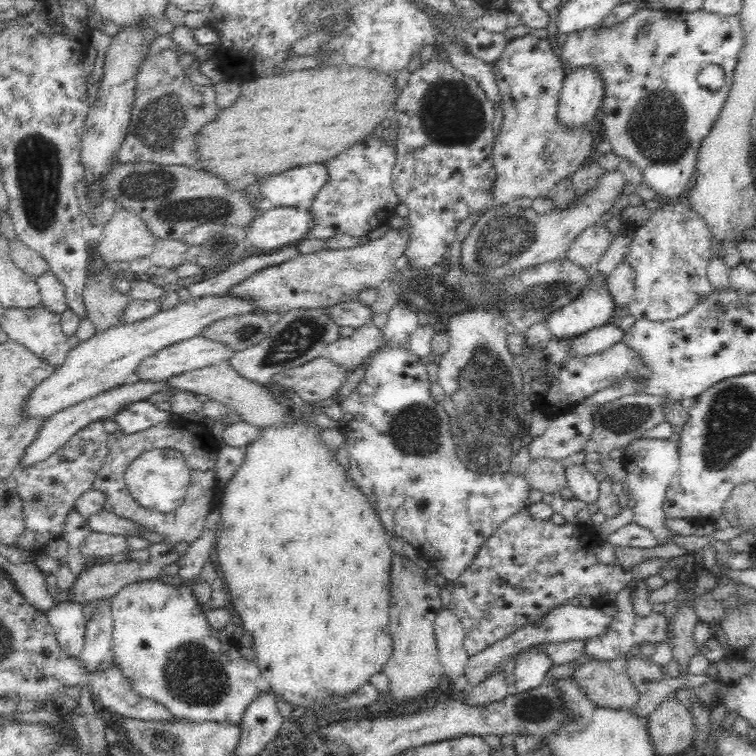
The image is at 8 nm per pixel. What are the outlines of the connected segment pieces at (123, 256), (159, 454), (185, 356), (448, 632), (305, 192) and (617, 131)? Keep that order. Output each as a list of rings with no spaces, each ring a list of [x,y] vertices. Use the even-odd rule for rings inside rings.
[[[120,208],[108,219],[104,225],[103,234],[98,240],[98,254],[101,266],[117,264],[119,262],[132,262],[143,257],[149,257],[156,248],[159,240],[152,235],[144,221],[129,208]]]
[[[153,448],[143,452],[128,465],[124,478],[129,493],[142,508],[162,513],[172,512],[183,503],[191,481],[186,459],[172,448]]]
[[[201,334],[181,340],[145,358],[132,375],[133,380],[168,381],[172,376],[229,360],[232,352],[224,343],[204,338]]]
[[[446,604],[434,620],[434,634],[439,662],[451,683],[463,674],[469,655],[464,647],[465,631],[460,620],[448,610]]]
[[[308,164],[267,177],[261,182],[261,194],[265,204],[272,207],[309,208],[311,200],[328,181],[328,171],[324,164]]]
[[[650,6],[638,9],[632,16],[626,18],[622,22],[609,27],[588,27],[578,32],[572,32],[566,37],[566,41],[561,48],[557,48],[560,54],[560,59],[564,62],[567,71],[576,70],[576,68],[595,68],[602,77],[604,83],[604,100],[602,100],[602,108],[600,110],[599,119],[602,120],[604,127],[605,140],[612,145],[612,153],[620,156],[622,160],[632,162],[643,175],[643,183],[650,189],[655,190],[658,198],[663,201],[674,196],[679,196],[690,186],[692,176],[697,172],[697,156],[702,143],[702,140],[708,136],[710,130],[713,130],[714,123],[719,118],[722,108],[725,108],[726,100],[728,99],[730,89],[733,85],[735,68],[738,62],[738,54],[744,46],[744,35],[742,35],[742,23],[740,23],[740,15],[732,16],[720,15],[704,9],[685,12],[681,9],[651,9]],[[707,64],[719,64],[724,69],[726,75],[726,84],[720,90],[708,90],[700,86],[697,81],[697,74]]]

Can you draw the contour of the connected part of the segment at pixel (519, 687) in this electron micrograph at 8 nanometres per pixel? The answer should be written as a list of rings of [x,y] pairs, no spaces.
[[[537,646],[529,647],[516,658],[514,666],[515,687],[517,692],[524,692],[542,684],[546,672],[552,668],[550,658],[546,652]]]

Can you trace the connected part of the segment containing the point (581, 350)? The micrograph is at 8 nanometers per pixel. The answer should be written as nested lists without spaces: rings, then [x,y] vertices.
[[[606,323],[602,326],[591,328],[580,336],[565,339],[564,341],[571,346],[569,353],[572,356],[586,356],[610,348],[621,340],[623,334],[620,327]]]

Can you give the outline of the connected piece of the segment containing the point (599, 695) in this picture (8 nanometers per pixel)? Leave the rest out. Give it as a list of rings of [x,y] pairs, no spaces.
[[[592,660],[580,665],[571,678],[590,702],[604,708],[631,710],[640,694],[626,673],[627,660]]]

